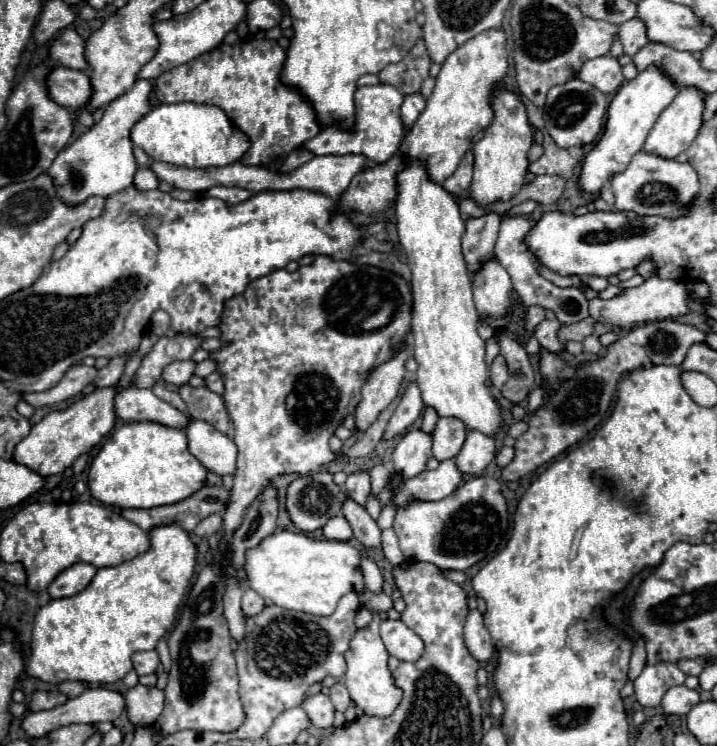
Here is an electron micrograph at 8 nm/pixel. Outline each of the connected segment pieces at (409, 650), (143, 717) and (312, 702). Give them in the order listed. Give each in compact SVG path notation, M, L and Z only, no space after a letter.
M381 621L381 639L389 655L395 655L401 661L417 661L425 651L421 637L403 621Z
M135 685L125 693L127 699L127 715L133 725L153 725L163 711L165 693L157 687Z
M317 693L313 697L307 697L301 707L305 709L305 713L309 715L311 723L317 729L329 729L329 727L333 727L335 707L331 705L331 699L325 693Z

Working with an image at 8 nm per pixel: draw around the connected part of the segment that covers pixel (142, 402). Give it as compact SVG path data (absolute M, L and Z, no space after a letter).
M145 333L139 353L129 359L125 367L125 375L119 381L121 393L115 397L115 413L123 421L153 421L153 423L161 423L175 429L185 429L191 423L191 419L185 413L177 411L167 401L155 397L151 389L137 389L131 383L135 369L141 363L141 357L151 349L155 341L157 337L153 333Z

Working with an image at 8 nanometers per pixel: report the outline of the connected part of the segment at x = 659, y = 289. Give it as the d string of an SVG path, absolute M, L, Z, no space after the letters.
M657 275L645 279L643 285L633 289L623 289L613 299L591 299L589 301L589 315L595 317L595 321L611 325L611 327L631 327L637 323L649 323L659 321L667 317L677 317L687 313L687 291L681 281L673 279L659 279Z

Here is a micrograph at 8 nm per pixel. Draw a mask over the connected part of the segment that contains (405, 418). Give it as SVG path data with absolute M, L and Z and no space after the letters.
M411 381L407 385L407 389L405 389L405 393L403 393L403 397L401 397L401 401L399 401L399 405L397 405L397 409L395 409L383 437L391 439L391 437L403 433L421 415L423 407L425 407L425 403L421 399L421 391L419 391L417 383Z

